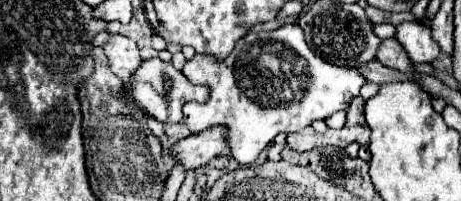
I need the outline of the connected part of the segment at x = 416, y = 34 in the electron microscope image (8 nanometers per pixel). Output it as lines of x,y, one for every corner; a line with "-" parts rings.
405,21
397,27
395,37
415,63
431,63
441,53
439,45
431,37
431,27
425,23

